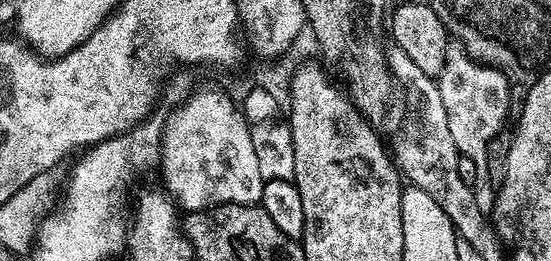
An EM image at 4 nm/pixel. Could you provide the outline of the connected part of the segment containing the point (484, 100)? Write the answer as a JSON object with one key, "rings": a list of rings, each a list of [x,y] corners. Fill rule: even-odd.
{"rings":[[[459,45],[450,46],[447,57],[445,58],[445,64],[441,70],[441,74],[436,76],[437,88],[439,93],[443,97],[443,109],[447,112],[447,125],[451,129],[451,137],[455,137],[455,145],[457,146],[458,156],[469,159],[475,165],[475,172],[481,171],[481,163],[487,163],[487,145],[493,140],[495,135],[502,134],[503,128],[501,127],[505,123],[505,118],[509,115],[509,87],[511,88],[511,80],[504,75],[499,69],[494,67],[487,67],[483,63],[477,62],[477,60],[471,58],[466,54],[465,50],[462,49]]]}

